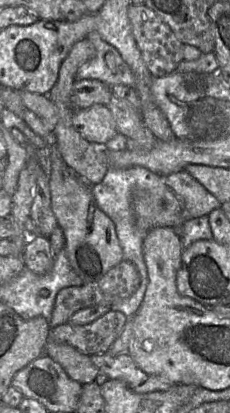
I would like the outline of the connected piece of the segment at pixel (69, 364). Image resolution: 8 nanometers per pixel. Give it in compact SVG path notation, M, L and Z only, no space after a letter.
M49 337L45 345L45 354L59 363L68 376L81 385L95 381L100 374L91 356L81 353L68 344L50 341Z

